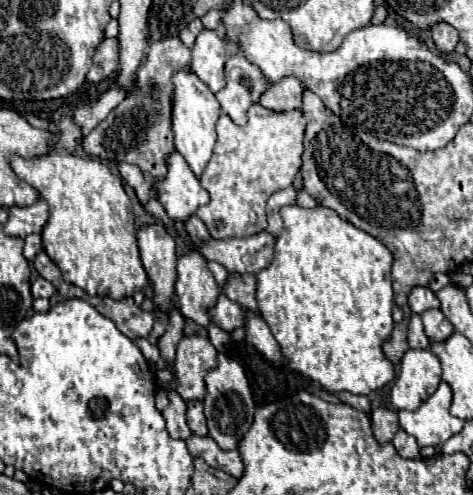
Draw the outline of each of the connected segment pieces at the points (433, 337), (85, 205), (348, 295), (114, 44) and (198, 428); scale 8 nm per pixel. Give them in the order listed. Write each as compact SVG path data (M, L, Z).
M430 309L422 313L422 321L424 321L424 333L430 341L446 341L454 333L454 327L442 315L440 309Z
M52 151L38 159L10 157L10 165L50 205L50 219L42 231L42 243L68 283L84 289L88 295L104 295L114 301L132 297L150 285L136 245L130 199L120 177L112 175L106 163Z
M286 205L280 209L280 217L284 221L284 231L276 239L274 261L256 277L256 299L264 321L282 347L288 367L318 381L332 393L350 391L368 395L370 391L392 383L396 367L382 351L382 345L390 339L394 329L390 275L394 257L390 249L370 233L364 233L350 221L340 219L336 211L322 205L314 209Z
M104 39L96 47L94 63L86 75L90 83L100 83L102 79L110 77L118 69L118 39Z
M190 401L188 403L188 425L190 425L190 431L194 435L208 435L208 427L206 427L206 417L202 413L202 403L198 401Z

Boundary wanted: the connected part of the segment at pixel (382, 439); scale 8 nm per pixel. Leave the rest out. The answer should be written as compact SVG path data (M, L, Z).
M374 407L370 413L372 421L372 433L378 443L386 443L394 437L394 433L400 429L398 425L398 413L390 411L386 407Z

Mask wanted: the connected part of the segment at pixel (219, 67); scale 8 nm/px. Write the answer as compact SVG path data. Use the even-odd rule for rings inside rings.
M204 29L194 47L192 47L192 71L202 79L212 93L224 89L224 63L226 63L226 47L224 39L216 35L216 31Z

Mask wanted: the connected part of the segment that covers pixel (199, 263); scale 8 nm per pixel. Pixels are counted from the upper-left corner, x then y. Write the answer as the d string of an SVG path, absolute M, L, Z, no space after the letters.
M186 253L178 259L176 271L176 297L182 315L202 327L210 325L208 311L216 305L220 287L206 267L206 259L200 253Z

